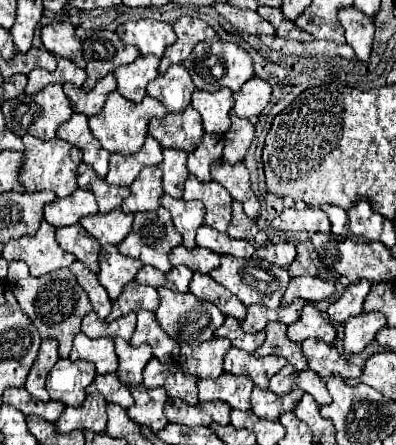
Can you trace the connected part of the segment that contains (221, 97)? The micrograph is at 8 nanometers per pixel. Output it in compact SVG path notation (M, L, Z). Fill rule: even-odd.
M222 88L216 92L196 90L192 94L192 108L202 116L206 132L224 134L230 128L230 110L232 110L232 92Z

